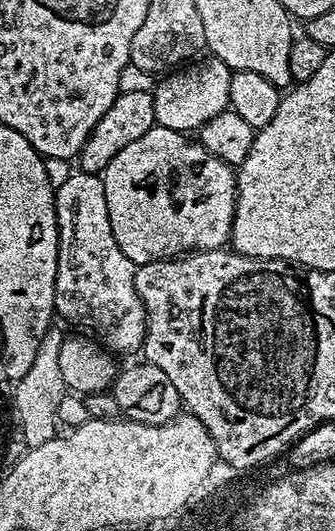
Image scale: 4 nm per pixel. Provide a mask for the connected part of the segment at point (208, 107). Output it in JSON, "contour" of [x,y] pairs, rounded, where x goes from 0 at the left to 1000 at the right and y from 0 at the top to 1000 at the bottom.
{"contour":[[[642,107],[588,109],[534,130],[516,130],[454,164],[466,237],[519,243],[540,250],[585,250],[627,220],[684,207],[687,153],[696,132]]]}

